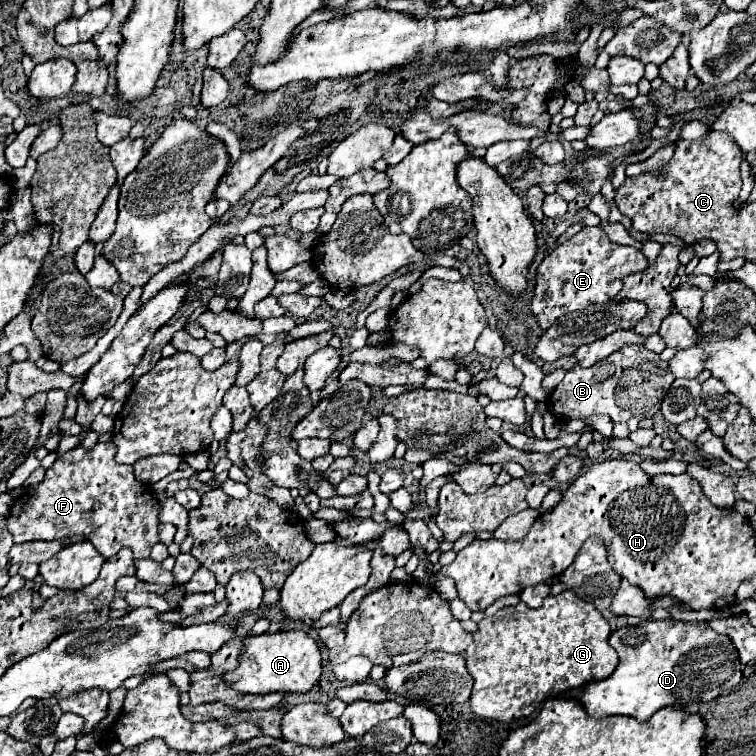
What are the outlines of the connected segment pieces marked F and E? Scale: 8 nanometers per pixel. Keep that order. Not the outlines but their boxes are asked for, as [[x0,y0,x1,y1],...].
[[6,442,158,560],[530,226,648,330]]

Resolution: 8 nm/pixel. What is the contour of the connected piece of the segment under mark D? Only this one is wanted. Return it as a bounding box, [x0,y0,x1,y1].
[580,620,742,720]

